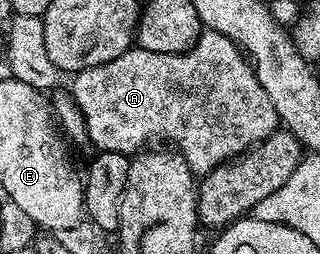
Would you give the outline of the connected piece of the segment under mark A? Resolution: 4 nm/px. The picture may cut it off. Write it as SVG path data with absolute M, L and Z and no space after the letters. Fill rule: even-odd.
M211 30L201 31L196 45L193 48L187 48L185 52L151 52L145 48L133 46L118 58L114 58L102 66L94 66L75 73L73 80L76 81L73 82L72 88L70 87L70 95L80 107L80 112L84 116L84 125L88 131L88 140L95 145L95 149L102 152L135 154L147 149L151 145L148 144L151 140L169 140L172 143L169 145L179 152L180 157L188 163L189 168L196 174L212 172L219 164L227 164L229 160L244 155L249 148L253 148L255 144L261 144L271 132L277 131L278 125L281 123L279 114L275 112L274 103L267 96L266 90L259 84L255 70L246 59L240 45L232 41L225 33Z

